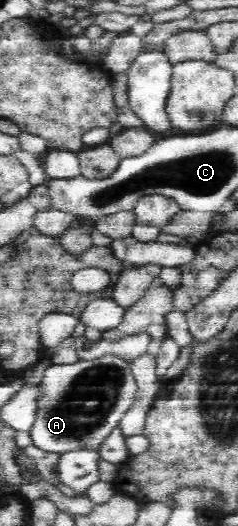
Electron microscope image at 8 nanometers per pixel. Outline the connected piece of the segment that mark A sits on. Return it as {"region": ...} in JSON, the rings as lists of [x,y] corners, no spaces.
{"region":[[[103,355],[91,361],[78,359],[75,363],[63,365],[52,363],[45,369],[39,389],[40,399],[37,400],[39,412],[36,413],[35,426],[29,432],[33,446],[61,455],[82,447],[95,448],[99,451],[110,437],[111,431],[120,424],[123,415],[133,407],[137,395],[137,382],[130,361],[117,355]]]}

